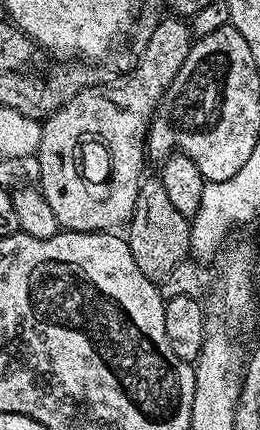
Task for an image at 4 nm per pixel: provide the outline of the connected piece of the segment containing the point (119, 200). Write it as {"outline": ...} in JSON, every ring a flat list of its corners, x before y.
{"outline":[[179,16,160,17,159,23,153,31,153,36,149,38,149,42,145,44,139,54,139,63,124,76,120,82,111,82,108,86,91,86,88,90,76,89,71,97,67,99,59,110,53,111,45,118,42,123,43,131,41,132,41,144,39,145,38,157,40,160,40,178,38,187,43,191,45,200,49,200,49,208,53,208,53,216,59,221,63,230,90,230,92,232,111,232,116,228,122,227,128,221,135,207,137,200,137,192,139,191,139,183,144,177,143,158,145,159,145,139,147,131,151,124,151,117,155,115,155,107,159,101,163,99,163,93,169,88,169,84,173,80,173,76,177,76,177,72,181,68,181,64,185,64,185,60,189,56,193,45,193,35,190,25,182,17]]}

